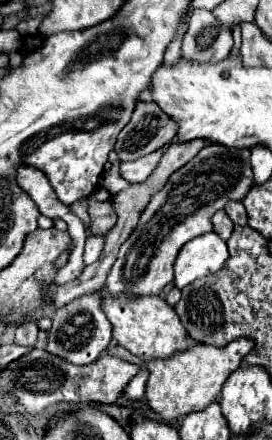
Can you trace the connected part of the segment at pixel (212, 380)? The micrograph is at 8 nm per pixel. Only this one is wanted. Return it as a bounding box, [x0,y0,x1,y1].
[145,337,255,421]

